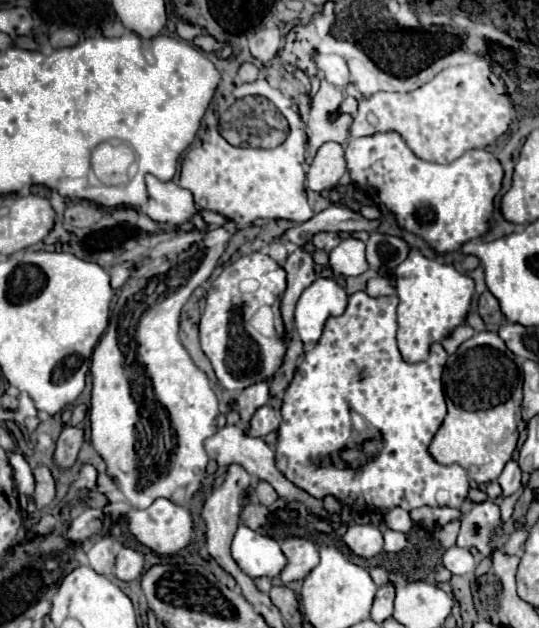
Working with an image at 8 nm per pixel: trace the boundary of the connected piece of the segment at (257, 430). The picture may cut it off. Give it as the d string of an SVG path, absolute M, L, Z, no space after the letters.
M263 405L255 411L253 419L251 419L251 429L249 429L249 435L251 437L265 437L267 433L275 431L279 427L279 417L277 417L277 411L269 405Z

